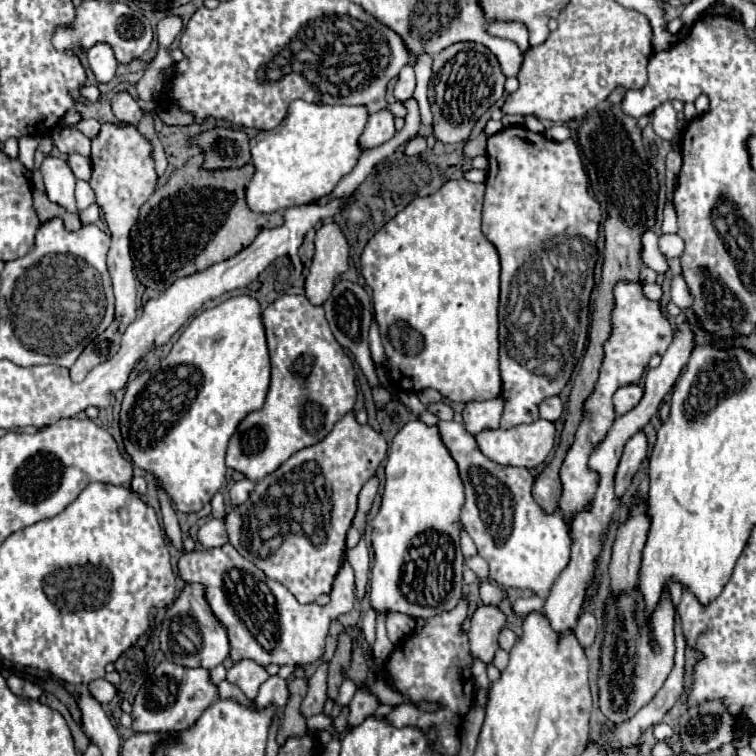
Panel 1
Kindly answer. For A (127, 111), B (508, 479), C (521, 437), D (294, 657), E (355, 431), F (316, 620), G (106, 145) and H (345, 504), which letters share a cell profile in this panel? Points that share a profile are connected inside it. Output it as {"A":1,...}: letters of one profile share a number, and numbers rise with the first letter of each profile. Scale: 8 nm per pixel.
{"A":1,"B":2,"C":3,"D":4,"E":5,"F":4,"G":6,"H":5}

